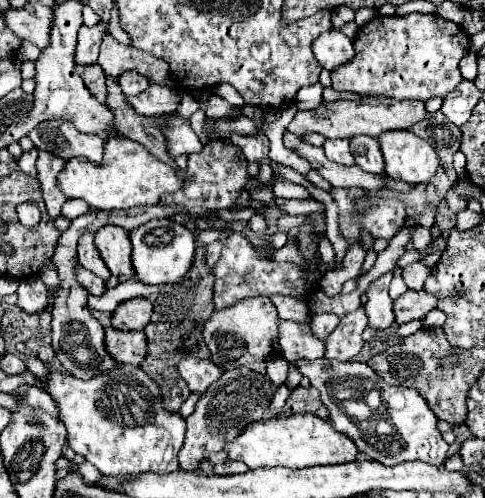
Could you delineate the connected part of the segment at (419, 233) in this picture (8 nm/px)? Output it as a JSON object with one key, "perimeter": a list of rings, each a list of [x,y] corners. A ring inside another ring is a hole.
{"perimeter":[[[425,227],[415,229],[415,233],[411,237],[411,243],[415,245],[415,249],[427,249],[431,245],[431,231],[425,229]]]}

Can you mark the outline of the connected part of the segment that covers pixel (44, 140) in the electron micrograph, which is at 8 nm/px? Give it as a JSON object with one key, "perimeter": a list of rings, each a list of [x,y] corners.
{"perimeter":[[[43,121],[27,137],[37,149],[57,153],[57,157],[65,161],[71,157],[85,157],[97,163],[103,157],[103,139],[95,135],[83,135],[65,121]]]}

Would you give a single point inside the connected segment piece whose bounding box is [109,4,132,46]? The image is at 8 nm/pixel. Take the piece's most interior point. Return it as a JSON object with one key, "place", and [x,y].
{"place":[115,30]}

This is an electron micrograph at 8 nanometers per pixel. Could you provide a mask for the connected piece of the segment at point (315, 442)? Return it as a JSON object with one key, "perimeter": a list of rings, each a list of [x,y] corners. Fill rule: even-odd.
{"perimeter":[[[289,415],[289,417],[271,417],[265,421],[255,421],[247,425],[233,441],[225,443],[227,459],[241,461],[249,469],[259,467],[289,467],[303,469],[311,465],[335,465],[355,461],[357,447],[353,441],[331,429],[331,425],[315,415]]]}

